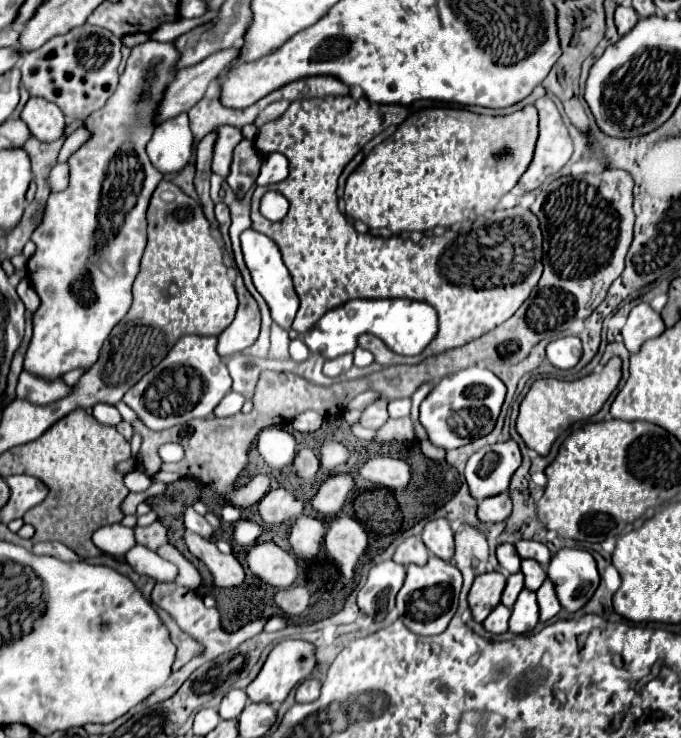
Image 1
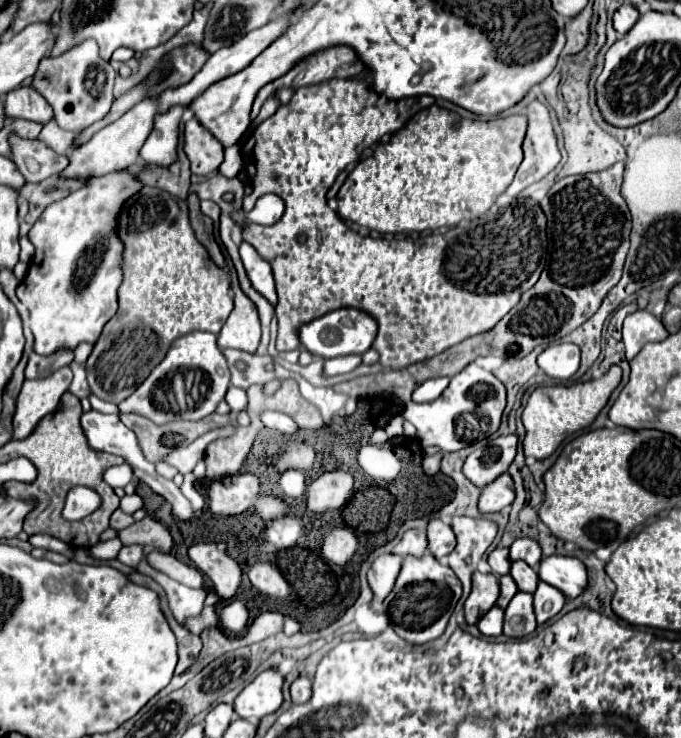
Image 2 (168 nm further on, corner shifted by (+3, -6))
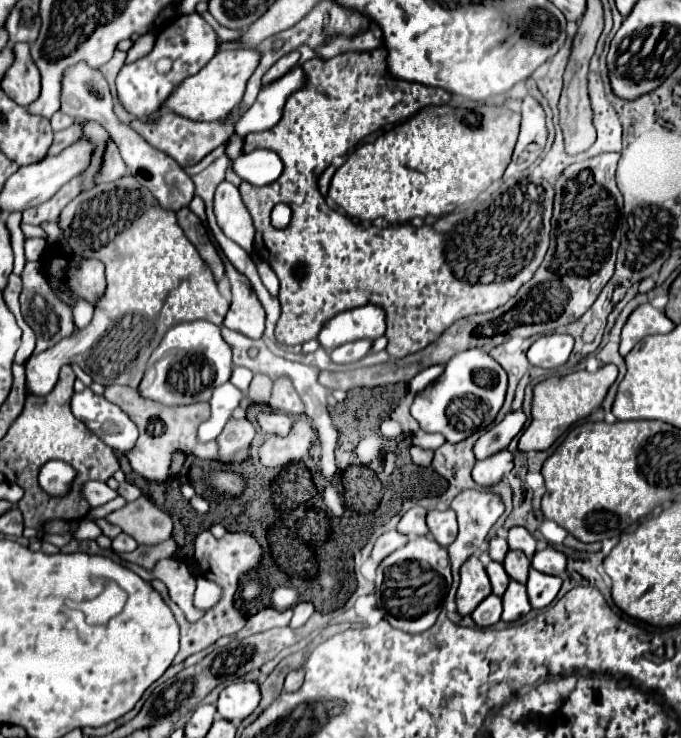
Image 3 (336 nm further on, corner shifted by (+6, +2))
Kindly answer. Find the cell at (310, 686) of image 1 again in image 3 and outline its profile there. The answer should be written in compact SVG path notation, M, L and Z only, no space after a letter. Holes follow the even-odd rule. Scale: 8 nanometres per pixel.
M296 669L296 671L290 671L286 675L284 689L286 691L298 691L298 687L302 687L302 683L304 683L304 671L302 669Z

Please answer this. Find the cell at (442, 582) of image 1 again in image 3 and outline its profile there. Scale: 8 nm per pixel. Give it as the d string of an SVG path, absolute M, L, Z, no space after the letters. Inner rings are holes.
M416 537L388 555L380 567L384 569L382 607L386 609L386 621L406 633L422 633L430 629L442 611L444 597L452 583L446 549L430 537Z

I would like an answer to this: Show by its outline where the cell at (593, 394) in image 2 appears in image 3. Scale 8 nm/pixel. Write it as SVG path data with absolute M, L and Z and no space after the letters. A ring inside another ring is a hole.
M604 365L596 373L576 371L564 377L550 377L534 385L532 397L532 421L528 429L522 433L518 449L520 451L544 451L548 449L560 435L568 431L568 427L584 417L588 417L600 403L604 401L610 385L618 377L616 365Z

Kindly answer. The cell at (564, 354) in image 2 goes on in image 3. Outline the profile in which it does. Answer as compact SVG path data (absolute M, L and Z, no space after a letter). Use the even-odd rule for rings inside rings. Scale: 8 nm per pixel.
M552 333L538 337L528 349L528 361L542 369L554 369L568 361L574 347L574 339L570 335Z

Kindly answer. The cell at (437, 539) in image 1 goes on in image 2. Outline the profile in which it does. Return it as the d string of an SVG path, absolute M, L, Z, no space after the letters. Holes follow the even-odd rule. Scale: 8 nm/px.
M433 519L427 527L427 537L429 537L429 551L437 557L443 559L447 557L453 547L455 547L455 533L451 525L443 523L441 519Z

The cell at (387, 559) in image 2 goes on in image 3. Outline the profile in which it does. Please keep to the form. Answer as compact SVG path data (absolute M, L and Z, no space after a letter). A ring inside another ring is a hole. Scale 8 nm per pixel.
M388 531L384 535L378 537L378 541L374 543L374 549L372 549L372 559L374 563L382 563L382 559L386 559L386 555L394 553L396 549L400 549L404 543L408 541L408 537L400 535L398 531Z

